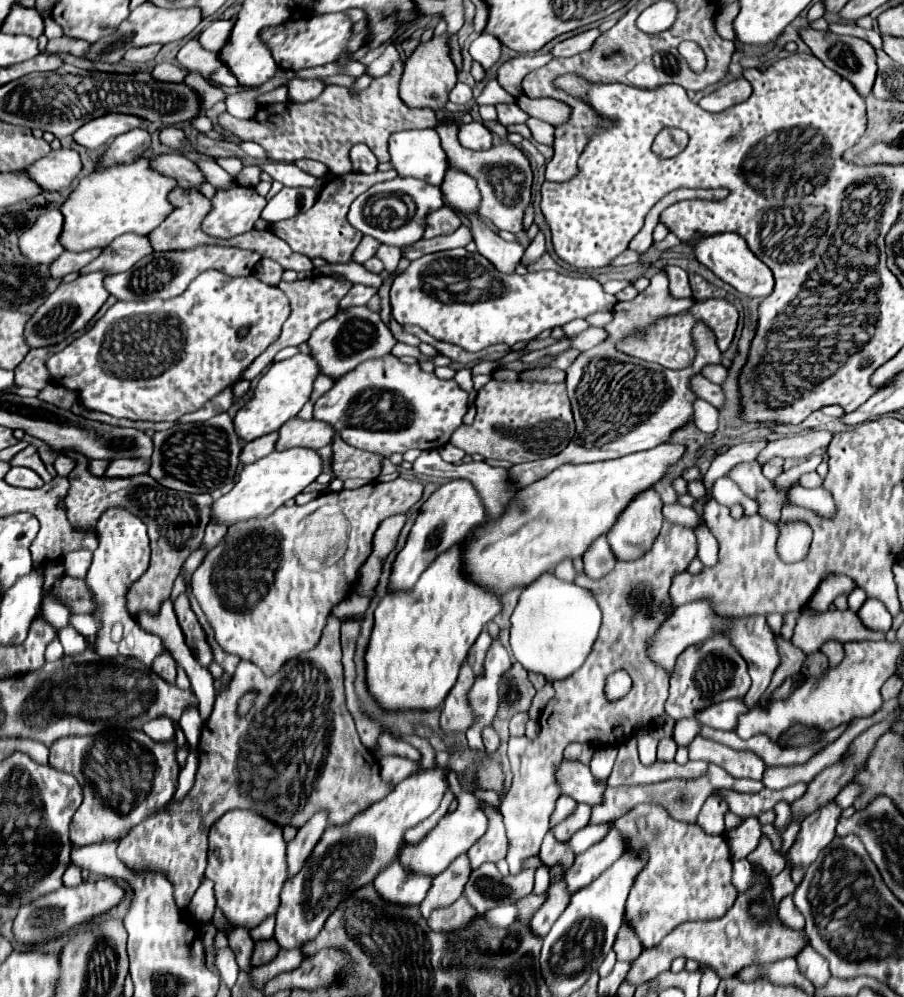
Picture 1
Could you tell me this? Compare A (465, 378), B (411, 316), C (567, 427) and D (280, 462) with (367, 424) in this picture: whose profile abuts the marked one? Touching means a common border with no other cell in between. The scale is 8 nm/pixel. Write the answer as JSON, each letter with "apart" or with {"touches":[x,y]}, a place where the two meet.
{"A":{"touches":[460,386]},"B":"apart","C":{"touches":[454,431]},"D":"apart"}

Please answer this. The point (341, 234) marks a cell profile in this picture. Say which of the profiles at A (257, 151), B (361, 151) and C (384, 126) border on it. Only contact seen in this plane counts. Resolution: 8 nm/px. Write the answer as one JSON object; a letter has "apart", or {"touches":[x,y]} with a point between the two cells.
{"A":"apart","B":{"touches":[364,172]},"C":{"touches":[339,175]}}

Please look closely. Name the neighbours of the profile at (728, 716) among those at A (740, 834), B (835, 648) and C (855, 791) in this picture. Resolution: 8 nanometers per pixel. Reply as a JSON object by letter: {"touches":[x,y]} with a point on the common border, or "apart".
{"A":"apart","B":"apart","C":"apart"}

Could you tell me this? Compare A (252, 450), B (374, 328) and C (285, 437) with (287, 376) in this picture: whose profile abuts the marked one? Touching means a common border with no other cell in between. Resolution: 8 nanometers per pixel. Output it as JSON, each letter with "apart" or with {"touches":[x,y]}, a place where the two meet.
{"A":{"touches":[260,436]},"B":{"touches":[316,362]},"C":{"touches":[286,421]}}

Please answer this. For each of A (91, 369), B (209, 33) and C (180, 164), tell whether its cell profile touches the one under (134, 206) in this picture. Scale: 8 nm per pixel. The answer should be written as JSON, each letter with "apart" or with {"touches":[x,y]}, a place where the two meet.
{"A":"apart","B":"apart","C":{"touches":[163,173]}}

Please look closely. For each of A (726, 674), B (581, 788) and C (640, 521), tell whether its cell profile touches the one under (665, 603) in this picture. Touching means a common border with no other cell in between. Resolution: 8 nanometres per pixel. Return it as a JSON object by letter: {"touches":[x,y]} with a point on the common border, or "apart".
{"A":{"touches":[668,692]},"B":{"touches":[557,777]},"C":{"touches":[639,557]}}

